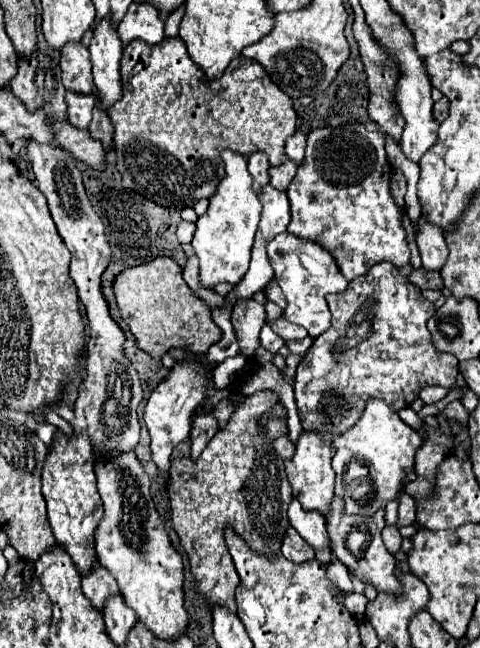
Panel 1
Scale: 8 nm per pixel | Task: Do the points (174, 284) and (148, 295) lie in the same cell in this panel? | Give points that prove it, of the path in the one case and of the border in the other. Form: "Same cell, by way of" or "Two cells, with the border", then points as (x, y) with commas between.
Same cell, by way of (161, 286)

